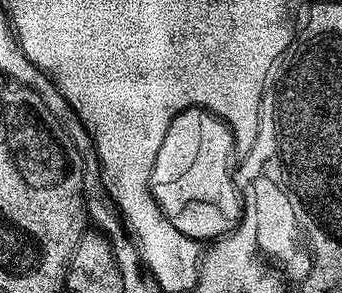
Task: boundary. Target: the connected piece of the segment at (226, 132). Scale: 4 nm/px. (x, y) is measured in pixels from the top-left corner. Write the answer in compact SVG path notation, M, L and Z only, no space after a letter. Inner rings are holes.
M189 110L180 112L170 122L162 146L158 146L158 158L154 158L154 170L150 174L152 197L160 208L160 214L168 219L182 234L197 242L215 242L236 231L236 225L242 215L242 197L234 175L234 153L236 140L228 123L214 112L207 110Z

